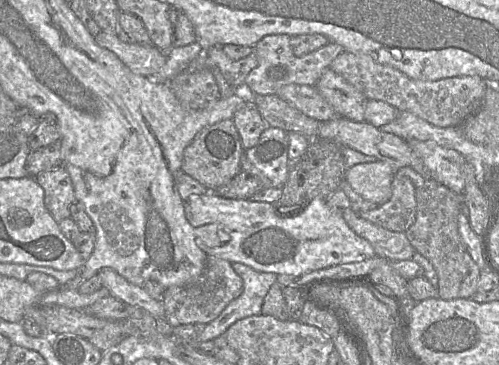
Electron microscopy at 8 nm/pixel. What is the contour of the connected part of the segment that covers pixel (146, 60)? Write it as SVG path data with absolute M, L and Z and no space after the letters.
M101 30L94 36L95 42L118 56L135 74L144 77L155 74L166 63L166 52L153 44L127 43L119 39L117 33Z

